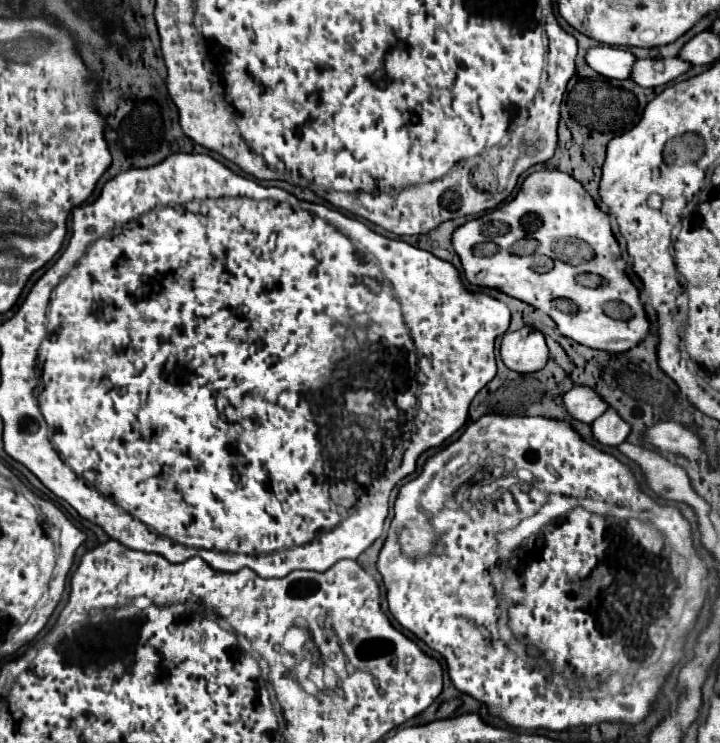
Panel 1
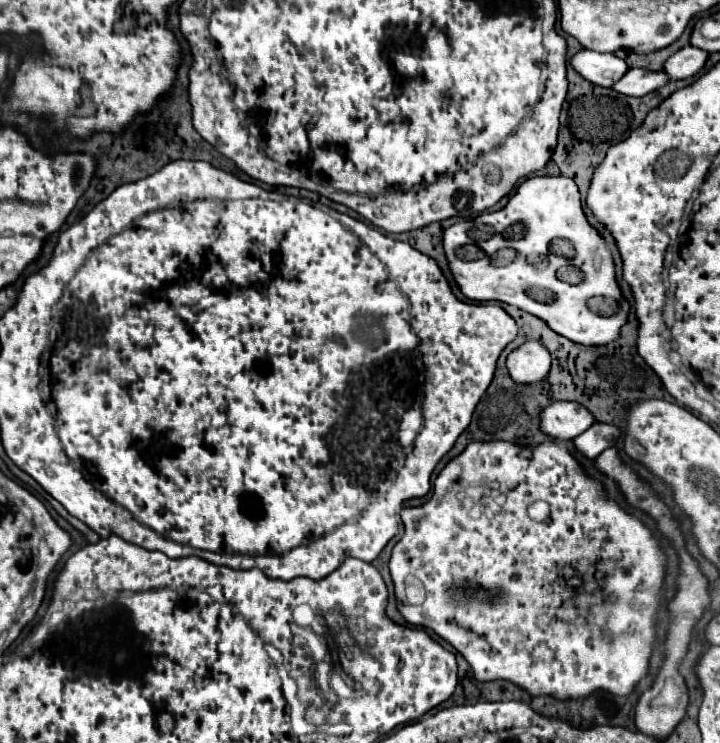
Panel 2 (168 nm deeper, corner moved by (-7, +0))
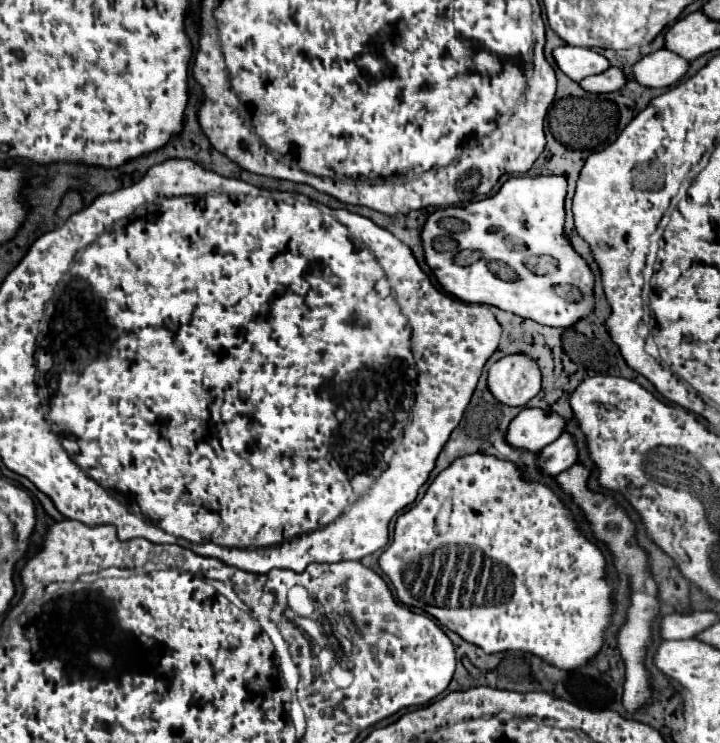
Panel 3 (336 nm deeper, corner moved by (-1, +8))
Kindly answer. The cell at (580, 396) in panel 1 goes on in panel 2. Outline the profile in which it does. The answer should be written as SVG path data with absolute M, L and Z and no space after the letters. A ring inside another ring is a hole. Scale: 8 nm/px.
M551 402L541 412L541 428L553 440L571 440L583 434L595 418L587 408L575 402Z

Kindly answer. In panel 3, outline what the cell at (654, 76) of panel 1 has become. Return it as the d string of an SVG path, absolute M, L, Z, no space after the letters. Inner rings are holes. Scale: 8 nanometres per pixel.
M607 68L601 74L595 76L587 76L581 82L581 88L585 92L593 92L593 94L605 94L605 92L615 92L625 84L625 76L621 70L617 68Z

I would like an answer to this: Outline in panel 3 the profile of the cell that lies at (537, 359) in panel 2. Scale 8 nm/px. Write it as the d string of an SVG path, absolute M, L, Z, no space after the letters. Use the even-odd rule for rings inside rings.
M511 354L489 368L489 392L505 406L525 406L541 390L541 372L525 354Z

